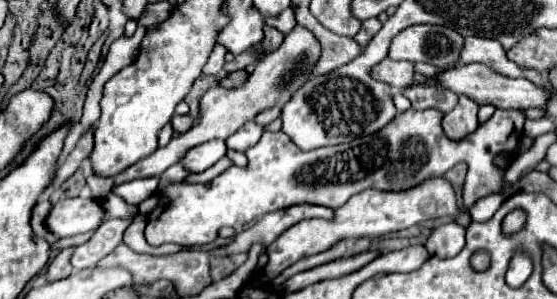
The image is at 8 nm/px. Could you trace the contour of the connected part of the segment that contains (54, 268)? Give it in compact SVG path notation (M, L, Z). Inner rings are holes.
M62 249L62 251L58 253L58 257L48 265L48 273L46 273L46 281L48 281L48 283L50 283L50 281L64 279L66 275L72 273L72 267L70 267L70 263L68 263L70 251L72 251L72 249Z

